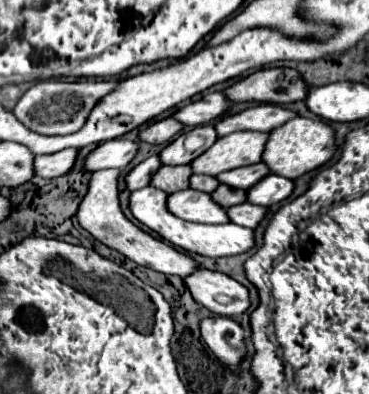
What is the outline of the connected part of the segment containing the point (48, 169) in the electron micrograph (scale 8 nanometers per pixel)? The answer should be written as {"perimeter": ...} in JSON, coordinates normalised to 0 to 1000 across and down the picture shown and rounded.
{"perimeter":[[[211,378],[157,383],[146,393],[98,393],[92,434],[103,449],[125,449],[125,454],[168,449],[201,429],[206,404],[211,404]]]}

